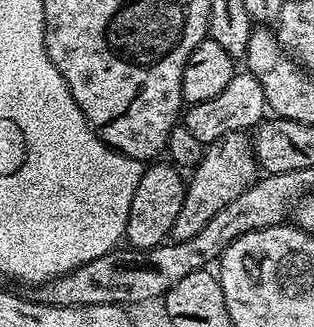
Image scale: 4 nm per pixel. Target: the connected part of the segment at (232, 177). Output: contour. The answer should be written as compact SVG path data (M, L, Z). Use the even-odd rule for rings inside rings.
M233 132L223 140L209 145L203 151L198 167L189 173L184 206L180 206L176 222L172 222L169 239L177 242L200 234L200 230L204 230L209 220L216 218L216 214L220 214L220 210L224 210L224 206L228 206L232 198L244 194L244 190L248 190L248 186L252 186L259 176L260 169L254 159L254 146L246 132Z

